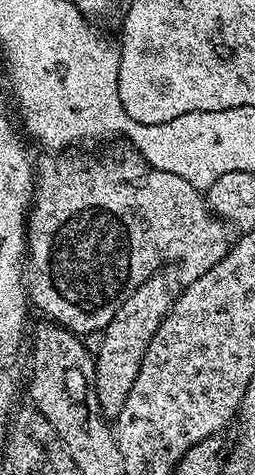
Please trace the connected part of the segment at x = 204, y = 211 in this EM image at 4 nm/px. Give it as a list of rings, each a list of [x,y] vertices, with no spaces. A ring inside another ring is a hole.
[[[116,142],[113,148],[105,150],[101,156],[84,156],[79,160],[72,154],[44,154],[41,160],[37,159],[34,164],[34,195],[28,210],[26,221],[26,252],[27,256],[24,262],[24,287],[26,295],[30,301],[31,307],[41,312],[41,317],[47,318],[51,323],[58,324],[60,327],[70,330],[77,334],[84,332],[103,333],[104,327],[118,314],[118,306],[142,286],[152,276],[161,271],[163,264],[180,264],[181,285],[187,286],[198,282],[206,270],[218,266],[222,258],[226,258],[230,247],[228,240],[229,225],[225,224],[215,212],[208,206],[207,199],[202,195],[201,189],[194,187],[186,178],[178,178],[178,174],[170,174],[166,170],[152,168],[146,162],[137,148],[133,148],[127,142]]]

